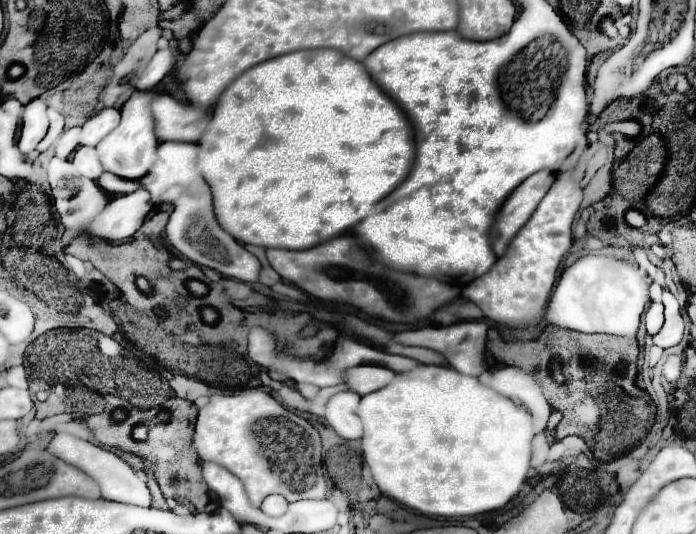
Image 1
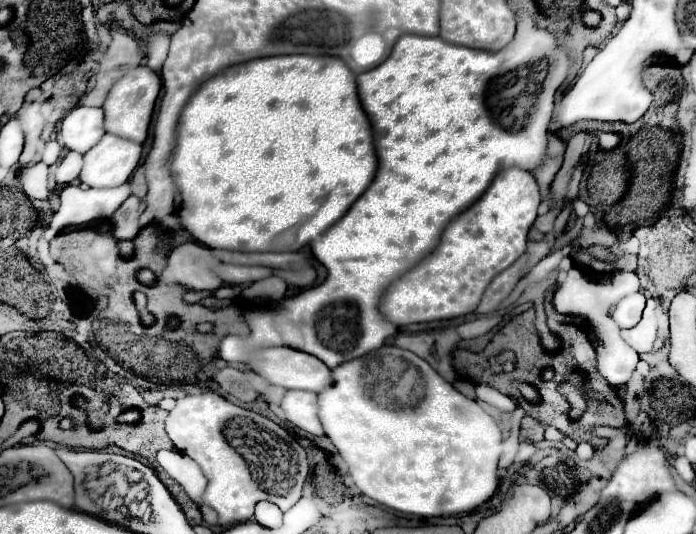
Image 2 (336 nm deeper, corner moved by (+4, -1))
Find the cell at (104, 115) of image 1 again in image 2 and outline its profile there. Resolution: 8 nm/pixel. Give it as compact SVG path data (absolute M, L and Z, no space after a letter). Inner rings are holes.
M74 108L60 124L60 140L68 150L86 154L104 136L102 108Z

